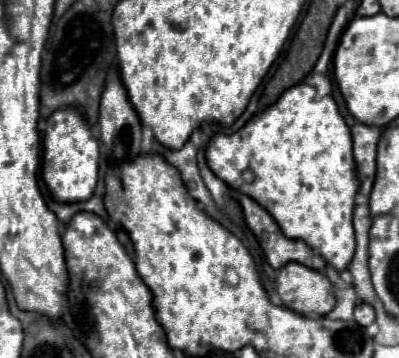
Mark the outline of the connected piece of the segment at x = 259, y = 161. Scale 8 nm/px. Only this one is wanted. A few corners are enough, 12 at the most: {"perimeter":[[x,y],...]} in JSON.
{"perimeter":[[293,85],[209,169],[337,271],[359,181],[333,97]]}

